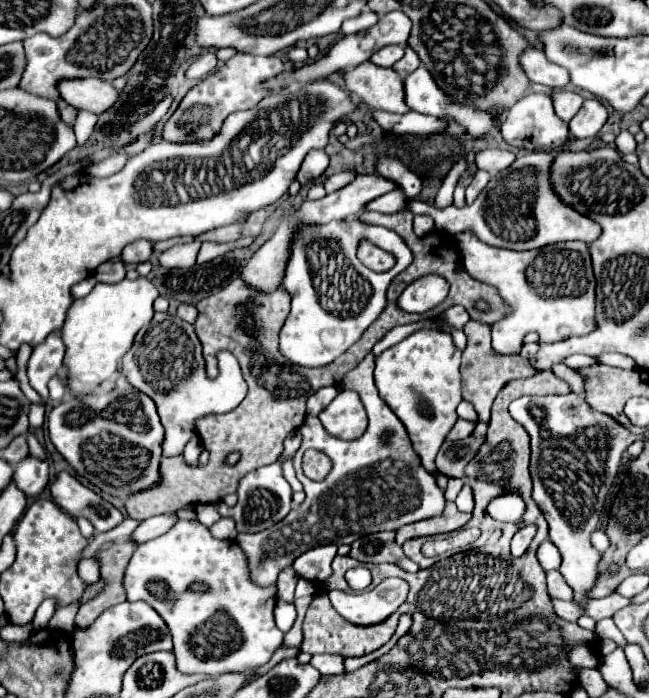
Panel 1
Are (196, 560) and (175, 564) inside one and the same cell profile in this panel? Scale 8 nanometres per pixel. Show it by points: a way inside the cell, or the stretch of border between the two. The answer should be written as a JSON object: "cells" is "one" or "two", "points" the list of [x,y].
{"cells":"one","points":[[185,558]]}

